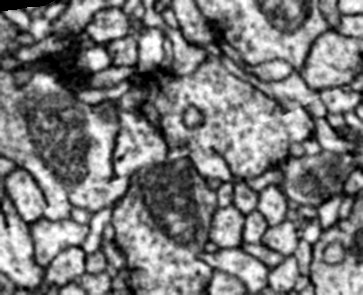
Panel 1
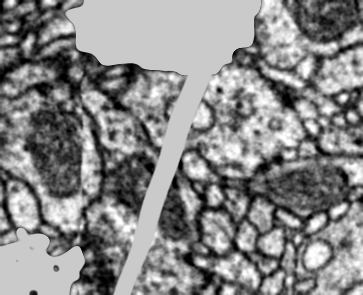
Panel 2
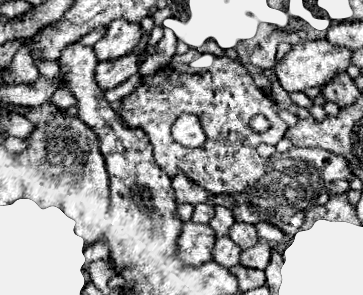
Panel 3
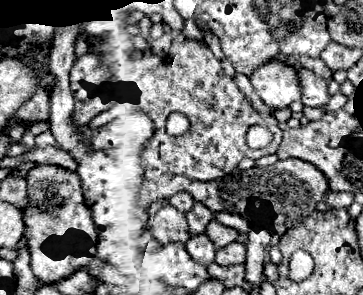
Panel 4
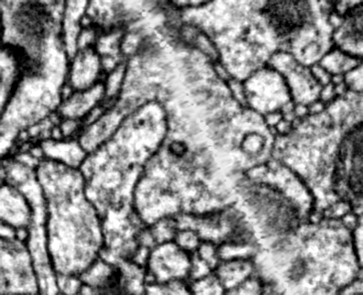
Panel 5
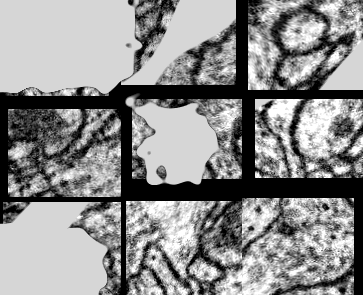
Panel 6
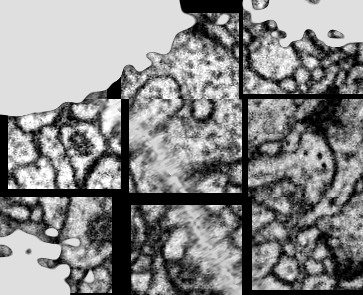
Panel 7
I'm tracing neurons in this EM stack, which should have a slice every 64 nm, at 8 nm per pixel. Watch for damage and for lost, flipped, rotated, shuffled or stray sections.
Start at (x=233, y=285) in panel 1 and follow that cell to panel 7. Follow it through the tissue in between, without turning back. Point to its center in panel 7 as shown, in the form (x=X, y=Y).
(x=263, y=258)

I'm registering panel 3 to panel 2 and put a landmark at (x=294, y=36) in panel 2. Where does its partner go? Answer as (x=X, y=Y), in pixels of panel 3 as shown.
(x=265, y=31)

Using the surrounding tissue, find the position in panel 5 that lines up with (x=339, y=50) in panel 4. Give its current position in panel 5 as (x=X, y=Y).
(x=343, y=55)

